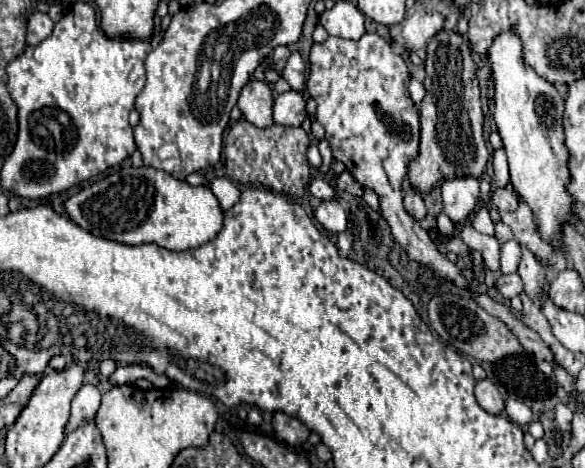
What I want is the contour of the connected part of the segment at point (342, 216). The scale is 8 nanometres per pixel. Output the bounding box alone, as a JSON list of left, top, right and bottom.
[315,199,347,233]

